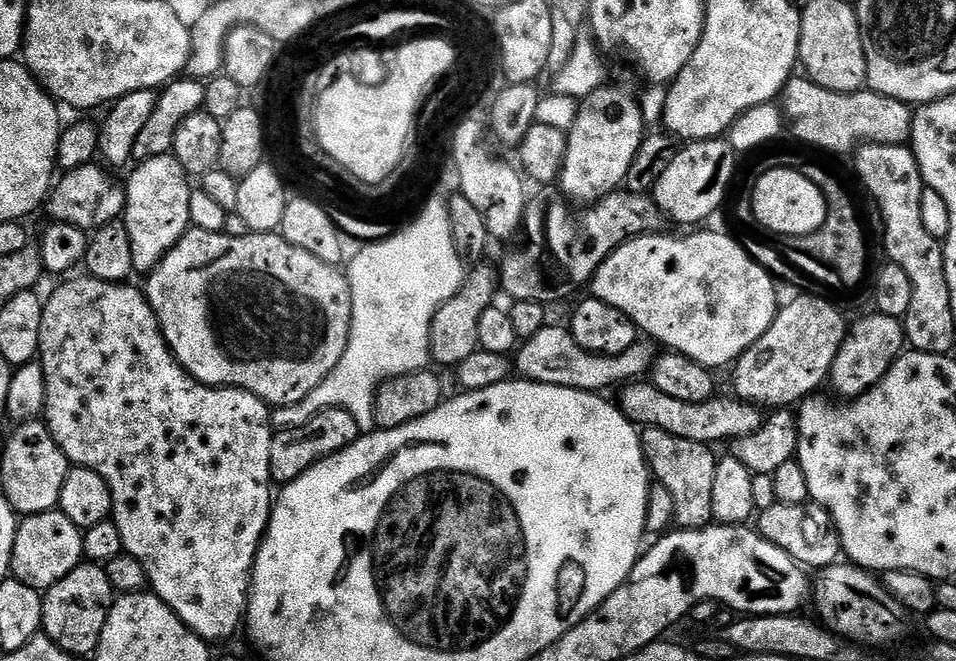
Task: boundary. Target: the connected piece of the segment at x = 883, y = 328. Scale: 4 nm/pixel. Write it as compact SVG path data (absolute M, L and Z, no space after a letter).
M875 310L869 312L869 316L860 316L847 325L844 341L832 363L830 385L844 398L855 398L876 384L906 348L904 326L897 317Z

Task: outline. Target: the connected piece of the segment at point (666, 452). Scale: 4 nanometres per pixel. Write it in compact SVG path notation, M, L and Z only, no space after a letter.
M648 426L640 432L640 445L644 451L644 458L648 461L648 467L650 469L651 475L656 476L660 479L660 484L665 488L666 491L672 495L672 508L676 511L676 520L681 529L687 530L689 528L702 528L705 524L709 523L712 520L712 507L710 506L710 486L712 485L712 478L714 476L714 470L716 469L716 461L718 459L717 453L712 453L713 450L709 445L703 444L702 442L694 442L693 440L687 440L686 438L680 438L674 434L667 432L666 430L658 429L653 426Z

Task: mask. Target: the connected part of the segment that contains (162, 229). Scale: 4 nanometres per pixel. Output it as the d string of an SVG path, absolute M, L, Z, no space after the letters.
M154 154L137 163L128 180L125 179L125 206L122 213L122 225L130 235L131 258L135 273L147 274L160 263L161 258L184 236L189 229L190 184L187 184L183 167L168 154Z

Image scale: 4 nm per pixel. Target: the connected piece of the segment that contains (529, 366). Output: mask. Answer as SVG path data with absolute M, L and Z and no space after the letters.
M545 326L533 336L527 337L515 349L514 372L517 377L533 380L535 384L553 384L563 388L580 388L583 392L600 392L606 390L604 388L610 384L619 385L621 382L632 382L643 377L640 375L649 371L653 359L654 352L642 342L632 343L628 349L616 355L604 355L601 352L587 352L582 346L578 346L567 327Z

